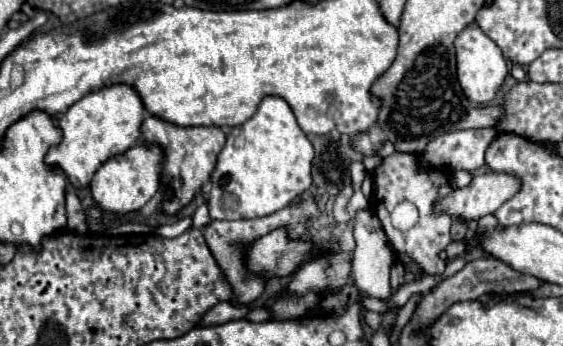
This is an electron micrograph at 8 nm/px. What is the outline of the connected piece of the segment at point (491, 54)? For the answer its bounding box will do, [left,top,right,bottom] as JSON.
[454,23,508,103]

